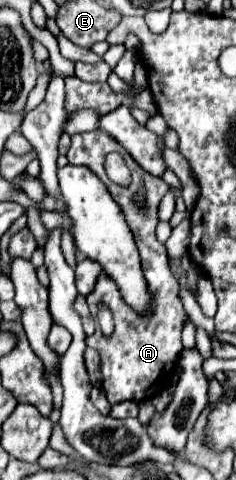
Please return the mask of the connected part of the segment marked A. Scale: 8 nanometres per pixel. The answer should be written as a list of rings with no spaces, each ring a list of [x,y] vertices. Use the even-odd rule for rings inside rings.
[[[100,129],[72,135],[72,145],[70,145],[66,157],[72,165],[86,165],[108,187],[110,195],[120,205],[120,209],[126,217],[126,223],[136,239],[140,259],[142,259],[144,279],[148,283],[148,293],[150,293],[148,311],[136,313],[132,307],[128,307],[128,303],[124,303],[118,287],[112,283],[112,277],[108,277],[106,271],[102,271],[96,281],[94,291],[86,297],[86,303],[88,303],[92,315],[96,315],[100,301],[104,301],[112,309],[114,333],[110,337],[104,337],[98,327],[94,331],[94,335],[86,337],[86,345],[96,347],[102,355],[102,391],[106,393],[110,405],[116,405],[116,403],[122,403],[128,399],[130,401],[150,399],[154,393],[164,391],[172,383],[174,367],[176,367],[178,355],[182,351],[180,331],[182,331],[182,321],[186,317],[182,301],[178,299],[178,281],[168,267],[166,249],[156,239],[156,225],[160,221],[158,219],[158,203],[170,191],[170,187],[160,177],[154,177],[148,171],[144,171],[116,139],[112,139],[106,131],[100,131]],[[112,151],[118,151],[126,159],[126,165],[132,171],[132,183],[128,187],[112,183],[104,171],[104,159]]]

